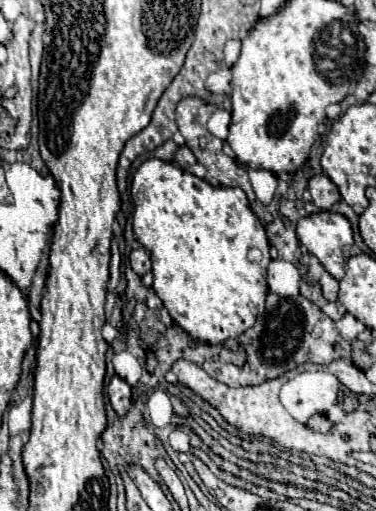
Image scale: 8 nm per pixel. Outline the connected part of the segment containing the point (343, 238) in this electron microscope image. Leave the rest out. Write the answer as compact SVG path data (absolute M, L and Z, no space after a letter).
M333 211L307 215L297 223L297 237L335 279L343 277L353 245L353 229L345 215Z

